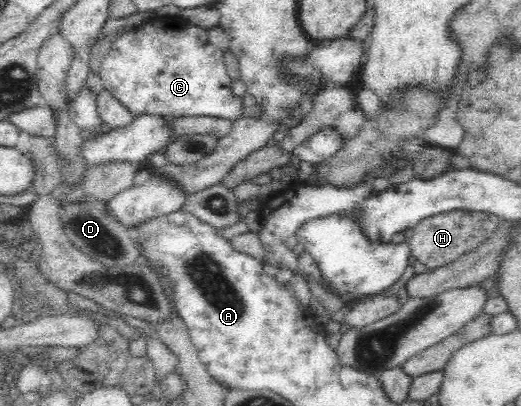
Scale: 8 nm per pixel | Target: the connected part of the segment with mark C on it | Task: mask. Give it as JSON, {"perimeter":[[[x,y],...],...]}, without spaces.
{"perimeter":[[[172,20],[168,25],[164,24],[164,27],[159,27],[158,23],[146,23],[141,27],[136,27],[135,29],[128,29],[120,35],[113,39],[112,46],[109,49],[110,53],[104,57],[101,67],[99,69],[99,76],[102,79],[102,84],[104,84],[104,90],[110,92],[118,102],[124,105],[125,109],[130,111],[130,114],[134,118],[142,115],[154,115],[154,116],[164,116],[164,117],[185,117],[185,116],[211,116],[218,117],[221,119],[228,119],[234,122],[243,116],[243,104],[242,97],[238,97],[232,94],[232,83],[233,80],[230,79],[226,71],[226,65],[224,64],[223,52],[218,50],[218,47],[214,46],[208,39],[208,32],[206,29],[198,27],[194,24],[187,25],[174,25]]]}

